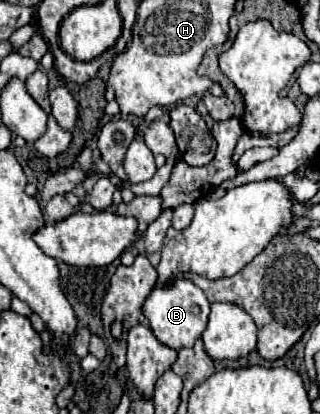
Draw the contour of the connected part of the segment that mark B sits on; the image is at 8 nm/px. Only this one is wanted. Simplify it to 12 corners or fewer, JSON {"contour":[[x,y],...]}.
{"contour":[[182,278],[156,286],[142,310],[168,348],[192,348],[210,302]]}

